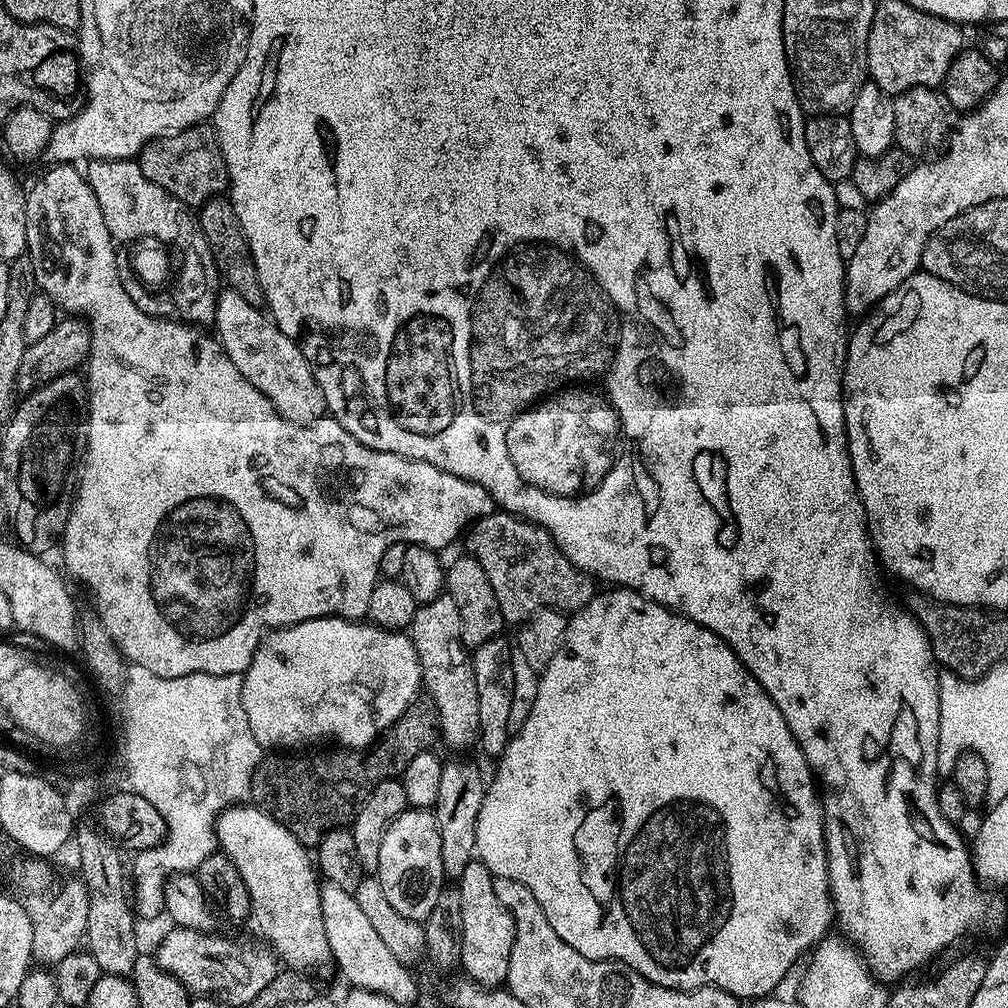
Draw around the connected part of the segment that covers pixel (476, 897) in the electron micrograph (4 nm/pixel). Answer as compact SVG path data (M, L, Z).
M473 858L464 868L464 873L458 879L460 893L462 894L462 934L460 935L460 963L465 968L467 979L475 980L484 988L499 988L508 979L508 966L510 964L510 950L514 944L514 930L516 920L513 913L502 902L498 902L498 894L492 889L492 871L478 858Z

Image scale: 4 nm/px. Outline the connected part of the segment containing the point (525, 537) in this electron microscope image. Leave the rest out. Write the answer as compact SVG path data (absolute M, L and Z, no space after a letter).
M493 510L488 516L481 516L466 532L466 552L486 570L486 578L490 578L490 586L494 589L494 598L498 598L500 613L505 625L523 625L532 619L537 612L544 609L559 610L564 614L571 614L589 604L593 596L597 595L597 581L589 576L583 568L575 568L562 554L562 550L554 541L552 535L544 528L539 528L530 520L520 516L513 516L511 512Z

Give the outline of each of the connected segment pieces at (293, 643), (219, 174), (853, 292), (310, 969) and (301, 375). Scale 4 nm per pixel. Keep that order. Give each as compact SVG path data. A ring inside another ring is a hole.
M338 615L314 618L268 633L242 675L246 718L264 750L285 750L288 746L302 746L303 740L331 736L348 740L359 750L367 749L412 705L422 688L420 659L407 631L380 628L371 622L353 622Z
M198 122L193 127L196 130L196 136L192 136L188 144L185 143L181 132L167 136L162 138L164 148L156 148L156 152L160 152L156 160L138 160L138 163L144 177L158 185L173 200L184 206L187 204L203 206L208 200L223 197L227 193L228 171L226 162L222 158L215 127L208 122ZM204 132L208 132L208 139L204 138Z
M920 163L904 176L892 193L873 207L876 209L868 212L866 234L862 234L858 250L854 250L854 254L846 261L844 306L853 317L863 317L882 298L886 298L886 294L898 290L906 278L913 276L921 267L928 239L959 213L958 206L944 206L944 198L936 200L936 172L930 172L927 163Z
M255 806L225 808L216 817L214 827L219 851L234 862L250 894L251 923L256 923L257 930L265 936L263 939L270 945L273 953L282 960L284 956L283 963L287 967L309 974L315 974L319 968L324 968L327 964L331 965L333 959L330 942L326 938L326 926L322 926L318 872L309 849L300 843L300 839L289 828L282 826L282 822L278 822L268 812Z
M221 291L216 298L214 332L225 354L238 366L242 378L250 382L290 424L315 424L325 415L324 395L302 350L257 305L246 302L242 294Z

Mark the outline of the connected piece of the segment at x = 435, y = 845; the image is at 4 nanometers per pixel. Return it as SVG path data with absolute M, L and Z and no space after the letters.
M412 808L390 825L382 838L382 850L378 850L378 870L374 876L380 880L387 901L403 918L422 922L428 917L434 902L438 902L438 894L446 887L442 841L431 811Z

